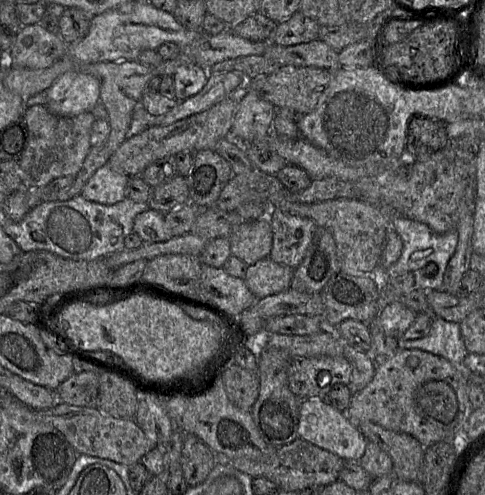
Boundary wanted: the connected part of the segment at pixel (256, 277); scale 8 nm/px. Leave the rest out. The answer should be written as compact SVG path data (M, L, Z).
M266 258L248 267L244 282L257 299L263 299L289 289L292 278L293 269Z

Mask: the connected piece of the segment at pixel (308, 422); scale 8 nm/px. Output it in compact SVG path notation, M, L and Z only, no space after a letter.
M312 397L304 400L300 407L298 425L299 438L327 450L343 460L359 461L365 452L367 439L346 414L332 407L325 399Z

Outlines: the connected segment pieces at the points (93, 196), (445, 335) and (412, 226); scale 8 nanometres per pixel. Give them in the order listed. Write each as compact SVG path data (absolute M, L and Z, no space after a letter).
M104 165L90 177L80 195L95 203L113 205L125 199L128 181L128 176Z
M435 317L427 336L415 340L401 340L400 349L419 349L442 356L455 365L461 365L468 355L460 324Z
M391 215L391 228L400 236L403 242L403 249L399 259L388 269L388 279L400 276L406 272L414 272L423 269L428 263L437 264L438 272L433 278L434 290L443 287L443 279L446 267L454 255L458 245L458 233L454 229L444 234L432 231L427 225L407 219L400 215Z

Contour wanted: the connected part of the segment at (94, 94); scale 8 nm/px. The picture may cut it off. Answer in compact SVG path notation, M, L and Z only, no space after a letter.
M81 71L60 76L45 92L47 108L54 114L72 117L91 112L100 103L100 81Z

